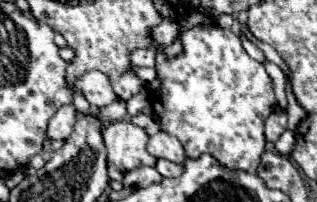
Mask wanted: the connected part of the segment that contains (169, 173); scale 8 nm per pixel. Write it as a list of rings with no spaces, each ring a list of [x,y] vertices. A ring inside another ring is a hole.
[[[158,160],[156,170],[158,170],[164,178],[176,178],[176,176],[182,174],[182,166],[180,166],[180,164],[174,164],[174,162],[168,162],[168,160]]]

